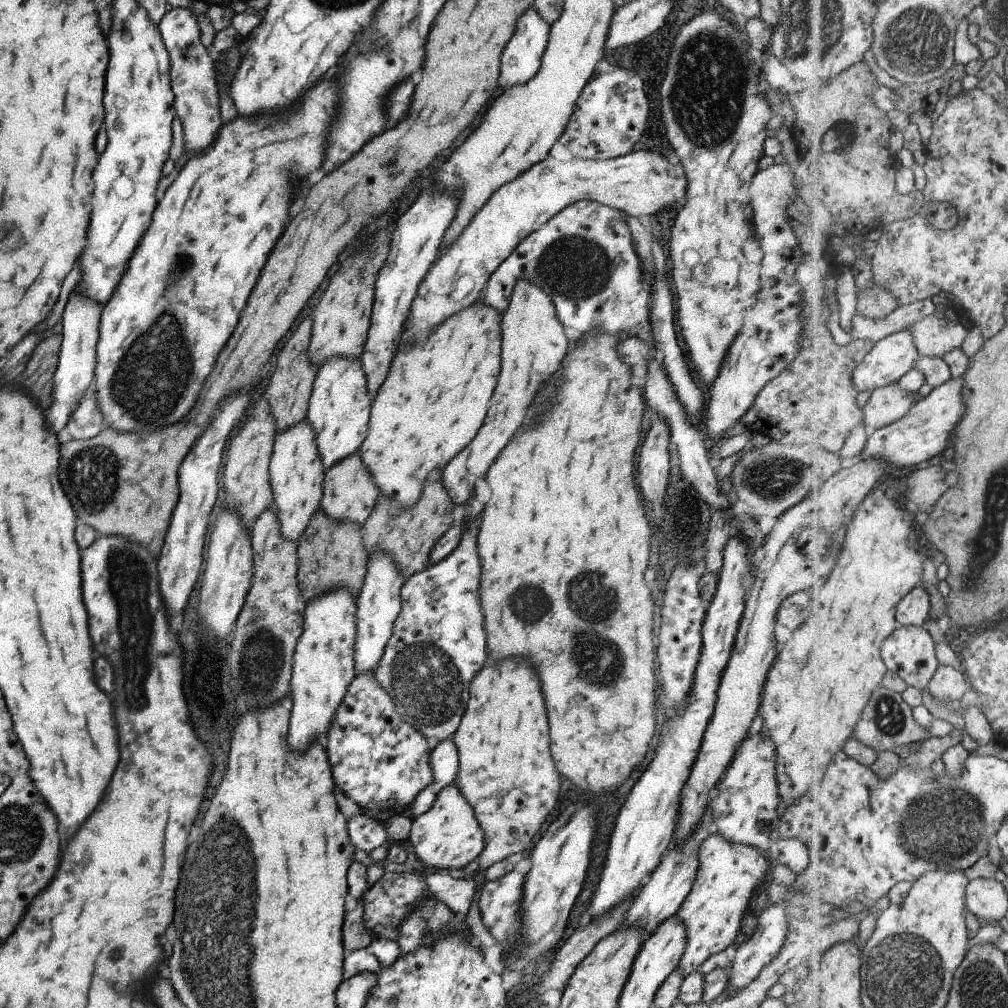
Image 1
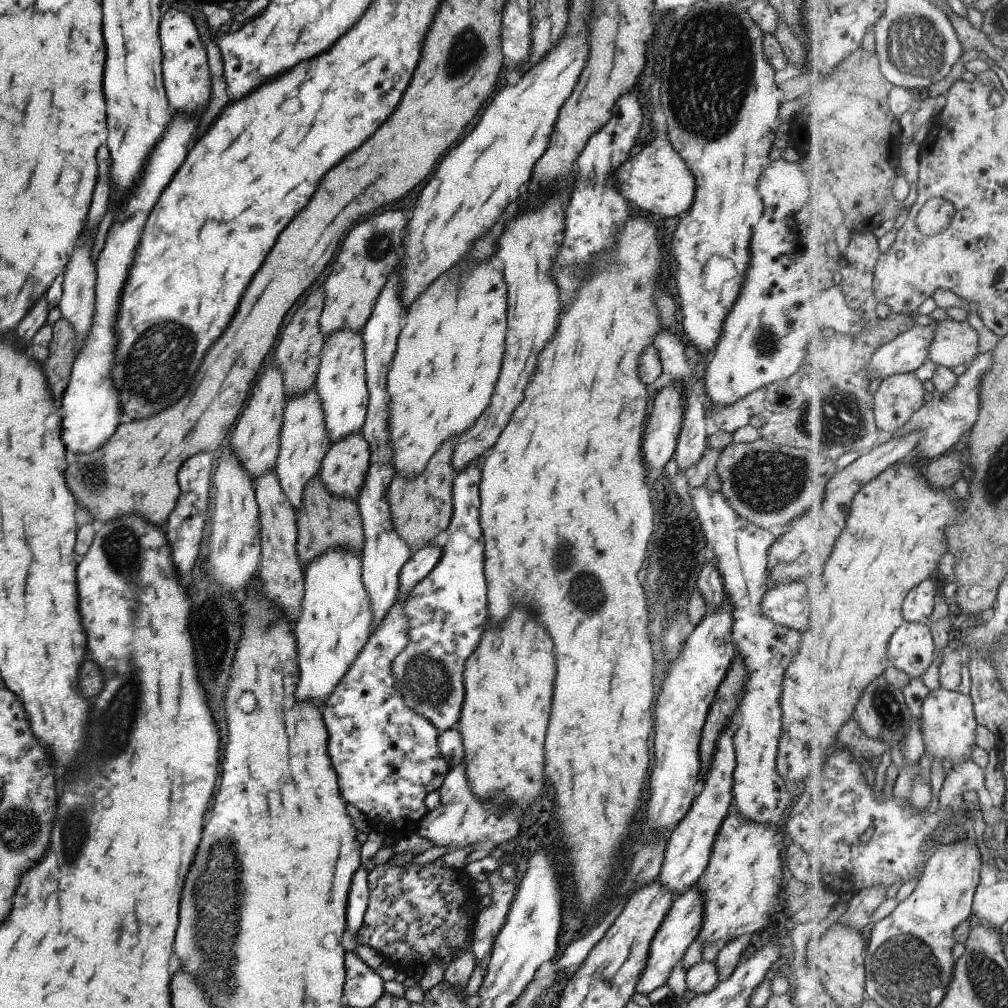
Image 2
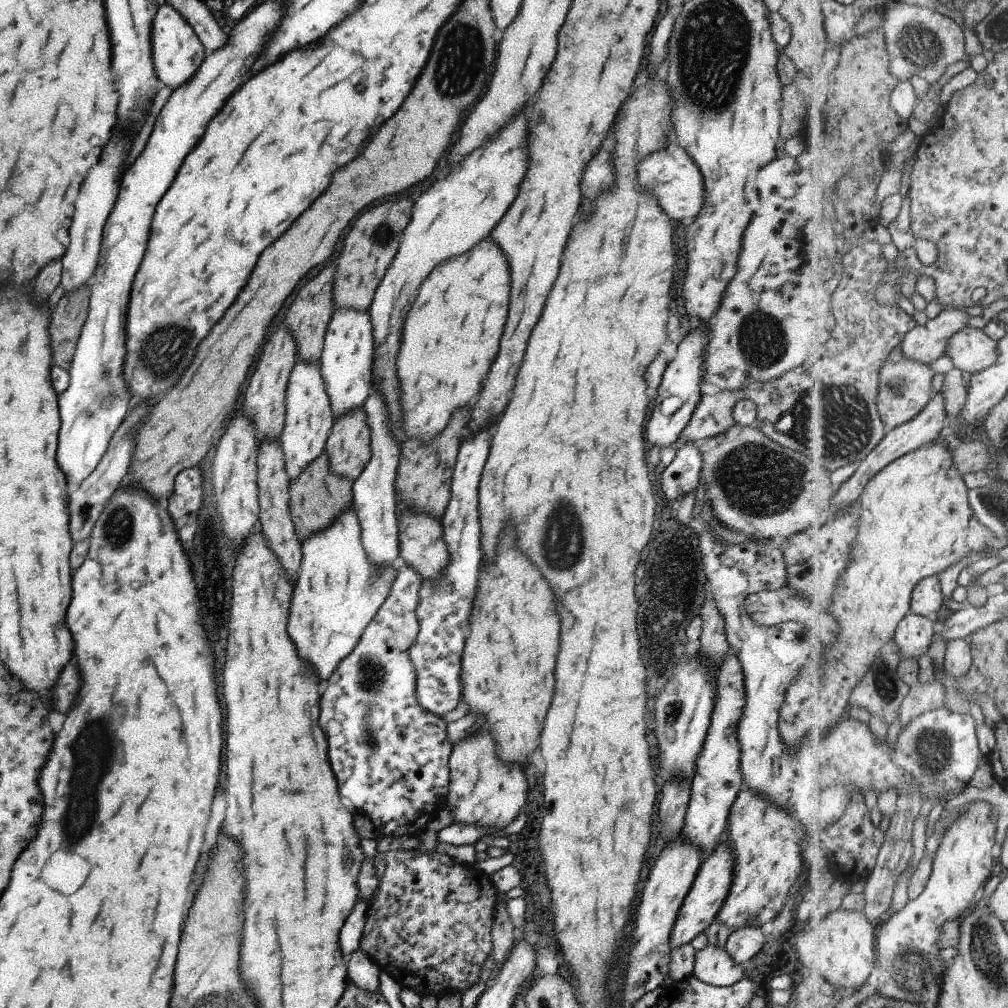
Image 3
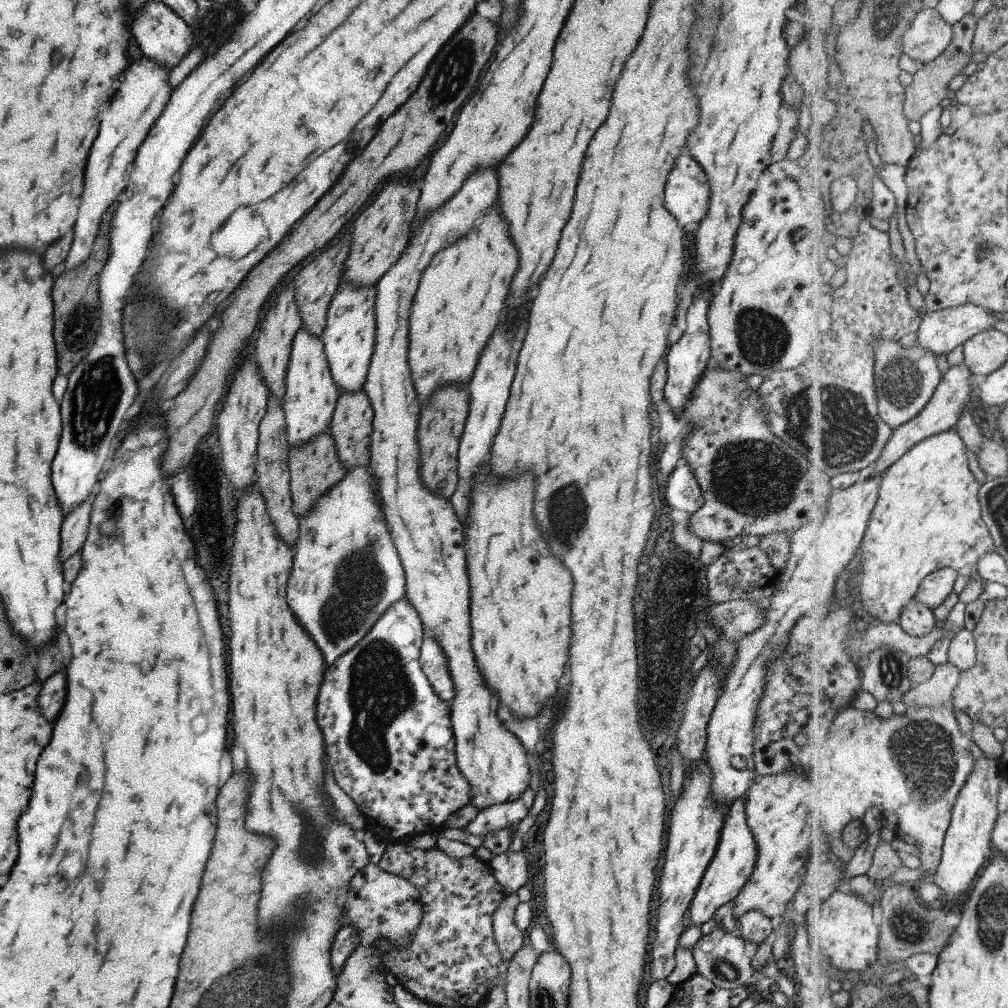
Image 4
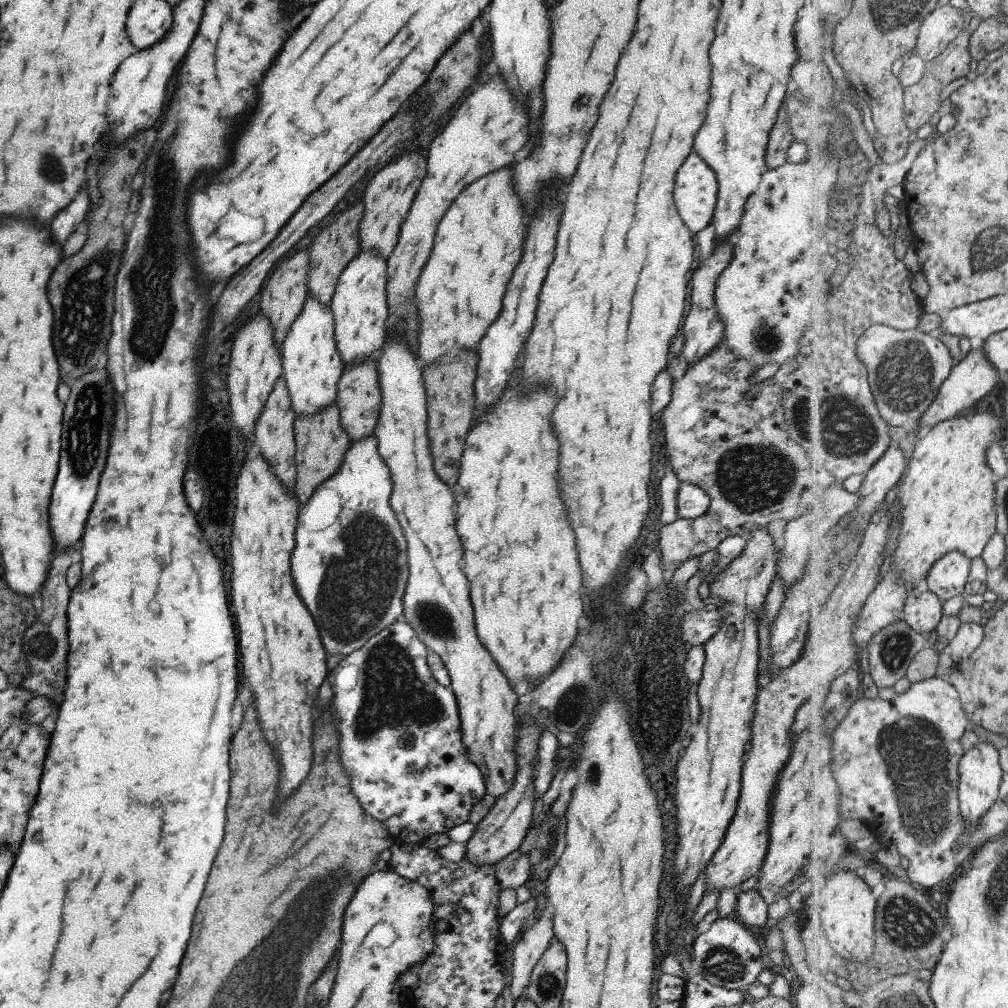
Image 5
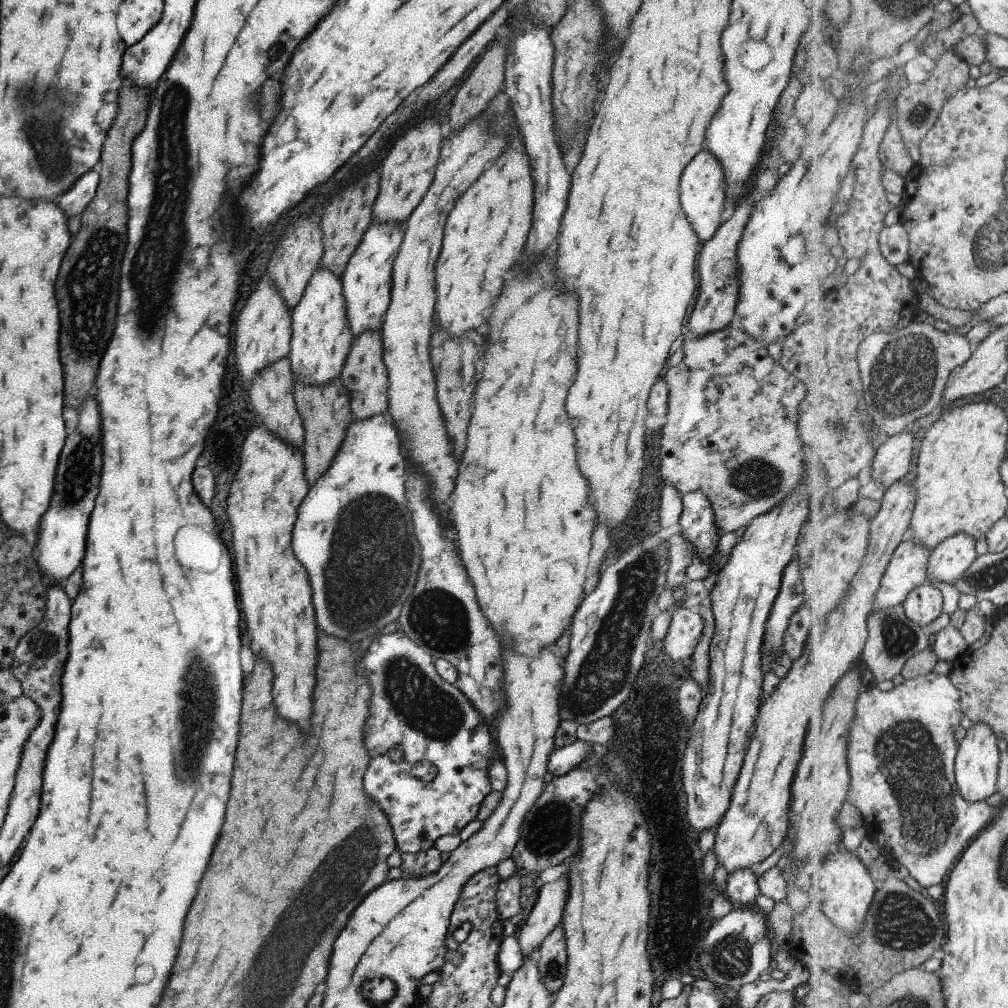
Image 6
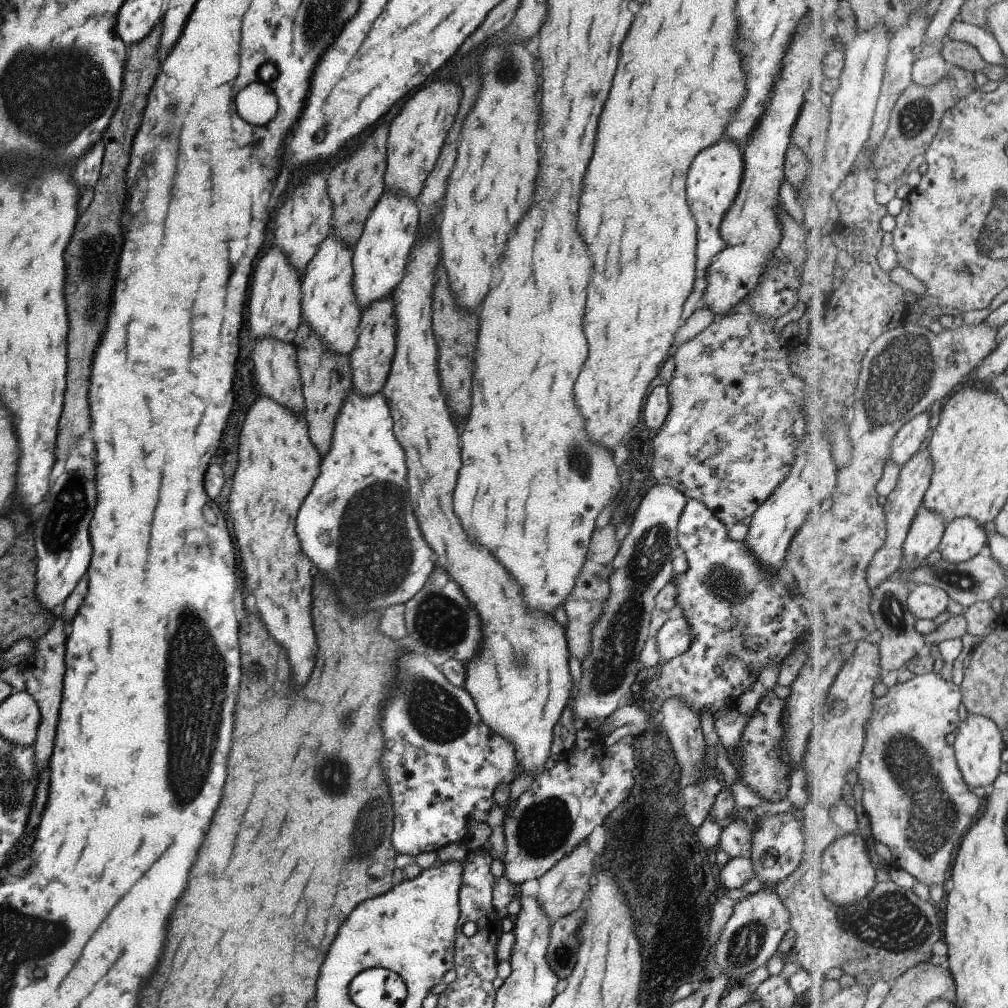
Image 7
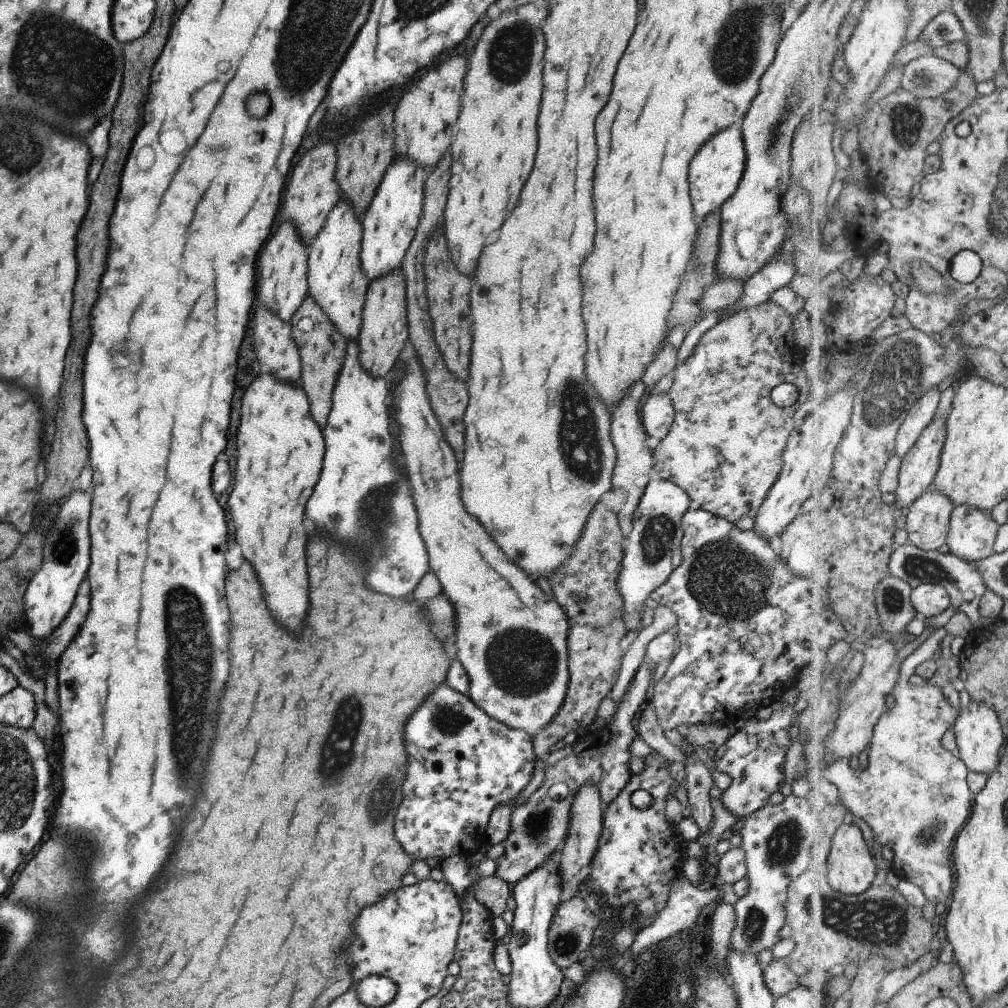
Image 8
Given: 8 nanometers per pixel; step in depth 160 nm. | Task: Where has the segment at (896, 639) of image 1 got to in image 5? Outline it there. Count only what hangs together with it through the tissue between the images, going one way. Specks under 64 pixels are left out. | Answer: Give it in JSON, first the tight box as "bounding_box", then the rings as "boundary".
{"bounding_box":[903,588,944,633],"boundary":[[[913,588],[906,600],[903,619],[920,633],[937,630],[944,617],[943,603],[942,598],[935,592],[929,589],[922,592]]]}

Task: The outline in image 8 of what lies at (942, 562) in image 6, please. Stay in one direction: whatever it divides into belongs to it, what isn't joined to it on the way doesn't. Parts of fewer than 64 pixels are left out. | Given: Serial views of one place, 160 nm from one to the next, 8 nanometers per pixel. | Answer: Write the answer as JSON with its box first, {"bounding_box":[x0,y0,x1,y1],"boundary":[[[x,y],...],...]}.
{"bounding_box":[947,504,999,562],"boundary":[[[968,504],[957,505],[952,513],[947,545],[949,552],[977,562],[990,557],[999,532],[991,511]]]}

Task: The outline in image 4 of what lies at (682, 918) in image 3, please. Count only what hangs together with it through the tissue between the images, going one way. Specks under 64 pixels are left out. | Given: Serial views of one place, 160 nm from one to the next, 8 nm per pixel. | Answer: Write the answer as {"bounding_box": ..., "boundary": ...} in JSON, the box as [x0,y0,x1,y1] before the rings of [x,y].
{"bounding_box":[688,798,757,927],"boundary":[[[737,798],[732,802],[723,814],[723,824],[719,830],[719,840],[715,848],[715,854],[707,869],[703,872],[701,882],[695,890],[695,894],[688,907],[689,927],[701,926],[701,924],[713,918],[715,911],[728,901],[734,900],[741,886],[745,884],[755,863],[757,848],[751,831],[747,830],[745,816],[743,816],[743,799]]]}

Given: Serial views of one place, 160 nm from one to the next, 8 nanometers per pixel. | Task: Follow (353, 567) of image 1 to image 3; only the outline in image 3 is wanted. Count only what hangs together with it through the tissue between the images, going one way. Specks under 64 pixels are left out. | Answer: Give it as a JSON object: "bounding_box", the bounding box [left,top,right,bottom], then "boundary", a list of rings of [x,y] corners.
{"bounding_box":[288,452,352,542],"boundary":[[[325,452],[316,456],[295,478],[288,481],[288,507],[296,537],[300,542],[325,528],[341,511],[351,509],[351,489],[352,481],[329,470]]]}

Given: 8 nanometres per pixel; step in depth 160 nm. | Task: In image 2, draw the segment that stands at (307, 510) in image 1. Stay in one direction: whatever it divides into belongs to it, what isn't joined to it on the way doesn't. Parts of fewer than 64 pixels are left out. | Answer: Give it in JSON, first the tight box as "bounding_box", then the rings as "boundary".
{"bounding_box":[273,389,330,512],"boundary":[[[315,389],[303,392],[301,396],[287,399],[282,409],[282,424],[279,434],[279,448],[273,472],[279,482],[279,488],[285,494],[287,502],[294,512],[299,512],[303,502],[303,486],[318,474],[323,455],[329,450],[330,442],[319,406]]]}

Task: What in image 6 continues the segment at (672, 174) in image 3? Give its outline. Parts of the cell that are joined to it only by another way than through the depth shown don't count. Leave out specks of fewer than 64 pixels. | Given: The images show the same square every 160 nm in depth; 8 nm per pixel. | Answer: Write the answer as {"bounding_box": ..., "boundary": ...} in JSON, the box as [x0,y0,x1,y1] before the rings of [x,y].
{"bounding_box":[679,150,726,242],"boundary":[[[699,150],[691,162],[683,168],[681,180],[679,180],[679,202],[687,216],[687,222],[691,224],[693,232],[699,236],[699,242],[707,242],[717,227],[720,225],[719,216],[723,210],[726,194],[724,189],[724,172],[715,156],[707,150]]]}

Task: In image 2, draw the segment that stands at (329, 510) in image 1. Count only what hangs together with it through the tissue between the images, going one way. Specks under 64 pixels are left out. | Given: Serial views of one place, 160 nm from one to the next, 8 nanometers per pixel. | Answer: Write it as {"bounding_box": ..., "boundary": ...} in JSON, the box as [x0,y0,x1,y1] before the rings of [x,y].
{"bounding_box":[319,432,369,502],"boundary":[[[360,432],[349,434],[347,438],[341,438],[337,442],[330,443],[329,450],[323,455],[320,462],[319,482],[335,498],[349,498],[355,502],[359,496],[359,490],[363,486],[367,468],[369,468],[369,454],[367,442],[362,438]]]}

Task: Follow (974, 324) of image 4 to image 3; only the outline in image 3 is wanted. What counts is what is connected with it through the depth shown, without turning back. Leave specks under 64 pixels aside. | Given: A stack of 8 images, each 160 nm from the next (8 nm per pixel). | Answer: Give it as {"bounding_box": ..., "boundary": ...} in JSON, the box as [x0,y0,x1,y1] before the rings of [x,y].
{"bounding_box":[901,308,969,364],"boundary":[[[945,308],[934,319],[923,325],[917,325],[906,334],[901,344],[903,357],[925,364],[935,362],[946,354],[949,341],[959,331],[969,326],[969,317],[964,309]]]}

